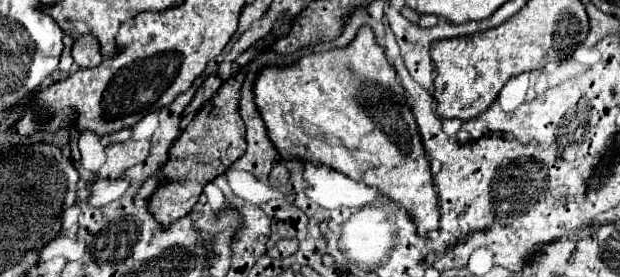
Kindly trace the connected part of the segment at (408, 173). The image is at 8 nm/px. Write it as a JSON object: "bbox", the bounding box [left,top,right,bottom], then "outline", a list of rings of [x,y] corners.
{"bbox":[252,25,438,237],"outline":[[[368,25],[356,33],[348,49],[306,53],[288,67],[264,65],[252,93],[282,159],[308,159],[374,185],[408,209],[422,237],[438,229],[438,197],[418,125],[404,87]]]}

